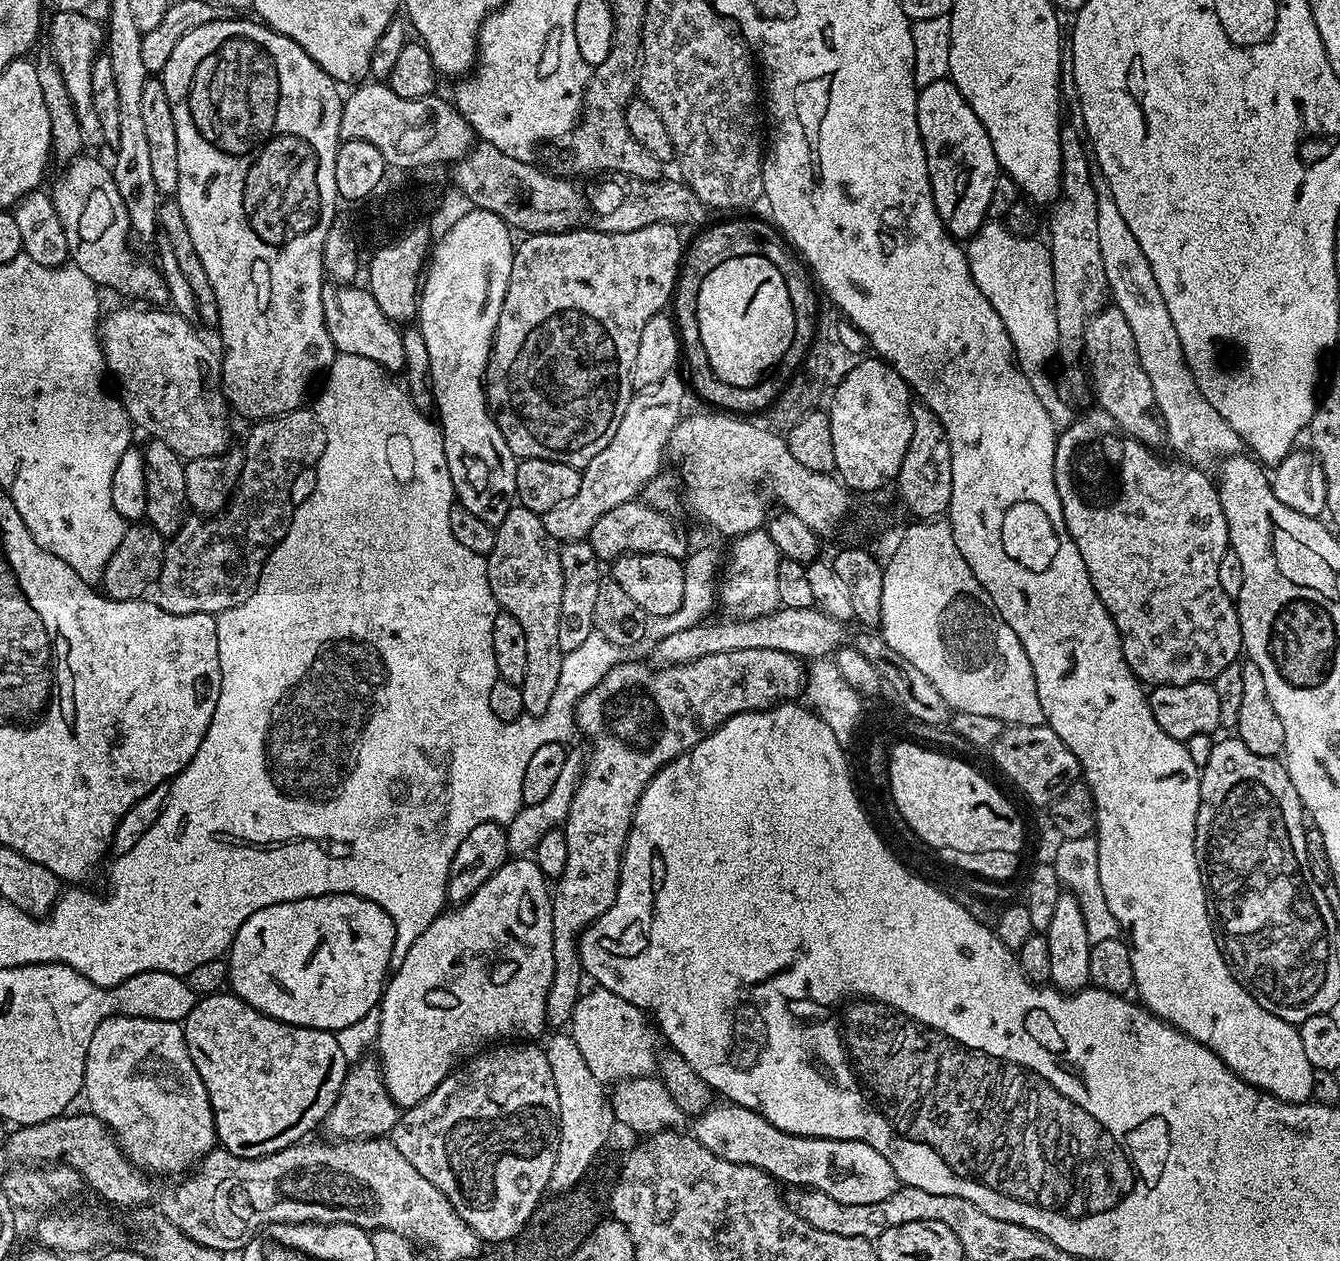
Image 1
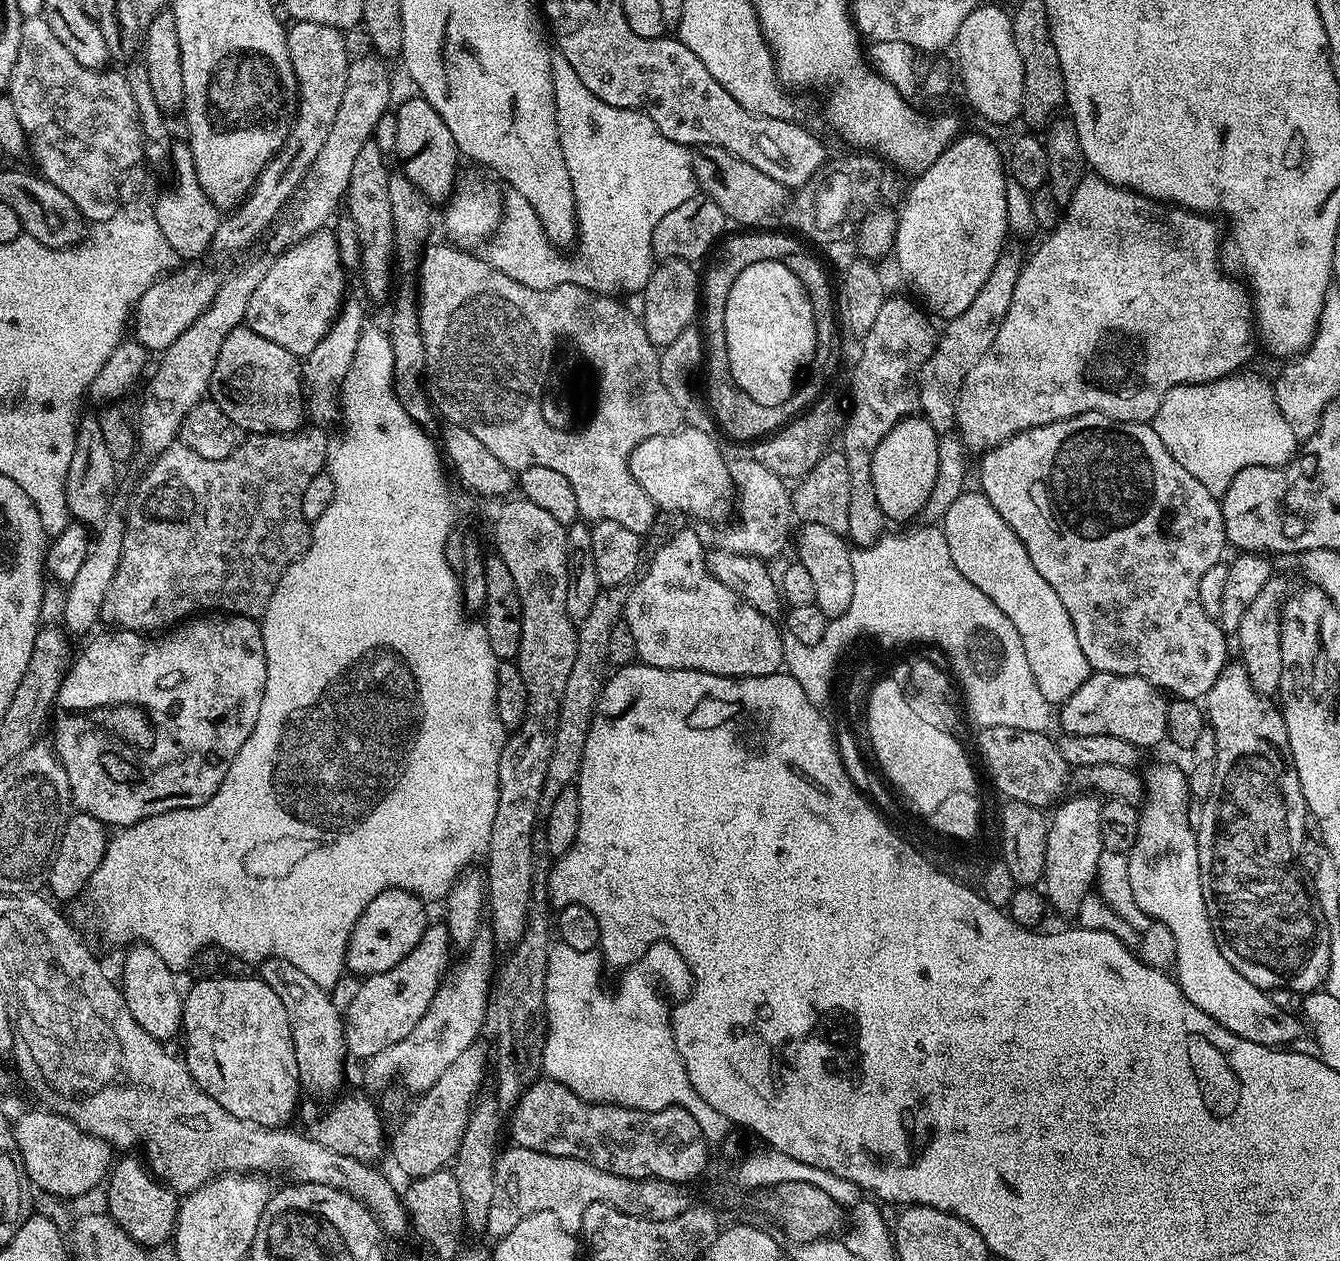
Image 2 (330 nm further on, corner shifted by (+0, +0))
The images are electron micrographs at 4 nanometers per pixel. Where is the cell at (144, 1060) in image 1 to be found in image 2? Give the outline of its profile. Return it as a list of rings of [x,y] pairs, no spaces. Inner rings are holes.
[[[136,942],[125,952],[128,953],[124,956],[122,991],[126,1006],[130,1014],[134,1014],[134,1022],[138,1022],[138,1026],[142,1026],[146,1034],[150,1034],[155,1040],[168,1042],[175,1032],[177,1035],[181,1031],[184,1014],[182,988],[180,992],[176,985],[177,973],[166,966],[166,962],[162,962],[158,950],[154,950],[149,944]]]

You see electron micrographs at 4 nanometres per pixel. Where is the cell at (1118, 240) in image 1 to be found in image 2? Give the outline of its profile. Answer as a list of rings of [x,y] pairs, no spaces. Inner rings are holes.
[[[1241,370],[1226,378],[1211,380],[1205,384],[1183,384],[1174,386],[1166,398],[1162,398],[1162,406],[1158,406],[1158,414],[1150,421],[1152,429],[1162,438],[1162,446],[1174,454],[1174,462],[1179,462],[1193,478],[1198,478],[1206,490],[1214,497],[1223,497],[1224,492],[1234,482],[1234,478],[1246,466],[1270,466],[1278,468],[1288,463],[1298,452],[1298,441],[1294,430],[1282,418],[1282,410],[1278,410],[1276,389],[1271,379],[1259,376],[1256,372]]]

